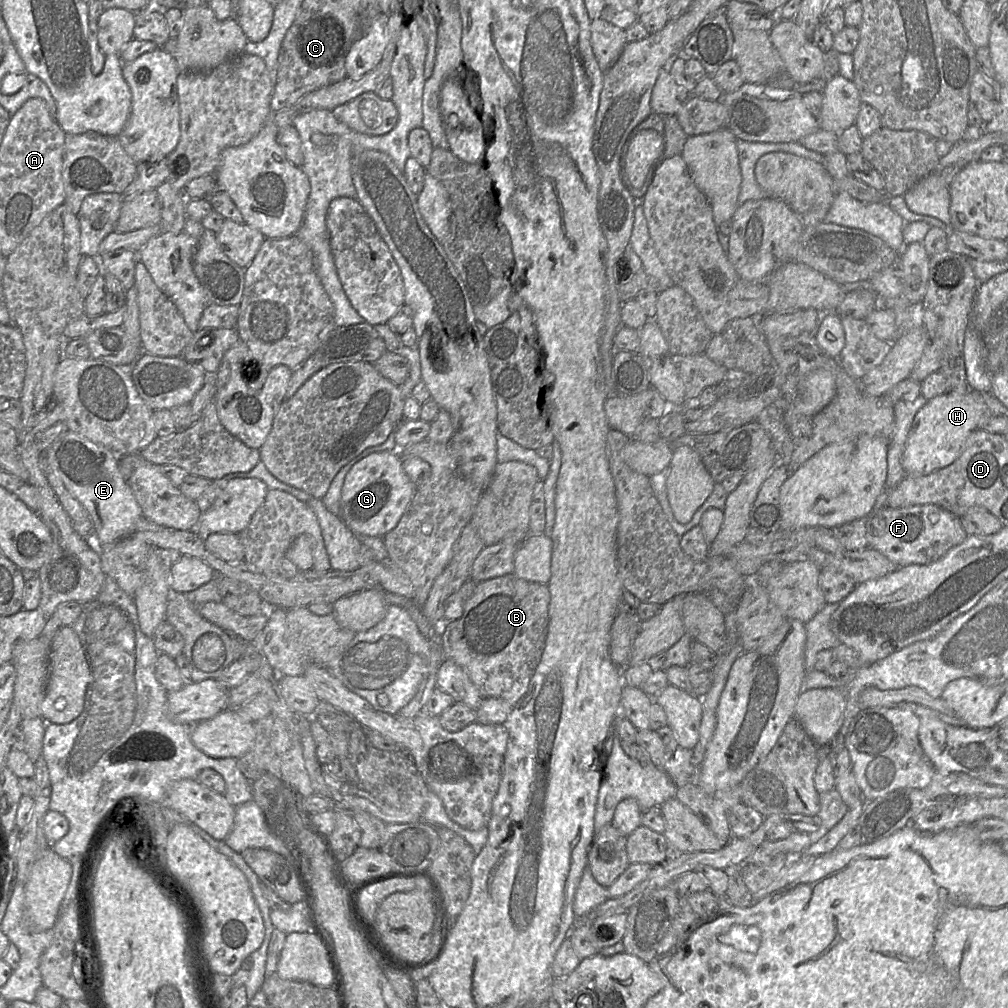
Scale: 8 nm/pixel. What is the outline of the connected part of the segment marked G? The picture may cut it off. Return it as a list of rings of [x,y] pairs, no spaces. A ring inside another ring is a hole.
[[[375,452],[347,473],[341,491],[340,519],[355,534],[382,537],[400,521],[417,489],[402,468],[397,452]]]

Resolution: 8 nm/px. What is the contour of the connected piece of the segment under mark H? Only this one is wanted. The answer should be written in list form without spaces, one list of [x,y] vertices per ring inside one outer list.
[[[969,389],[964,394],[947,391],[929,400],[915,416],[902,456],[906,476],[923,476],[952,464],[964,450],[969,435],[978,429],[985,412],[983,394]]]

